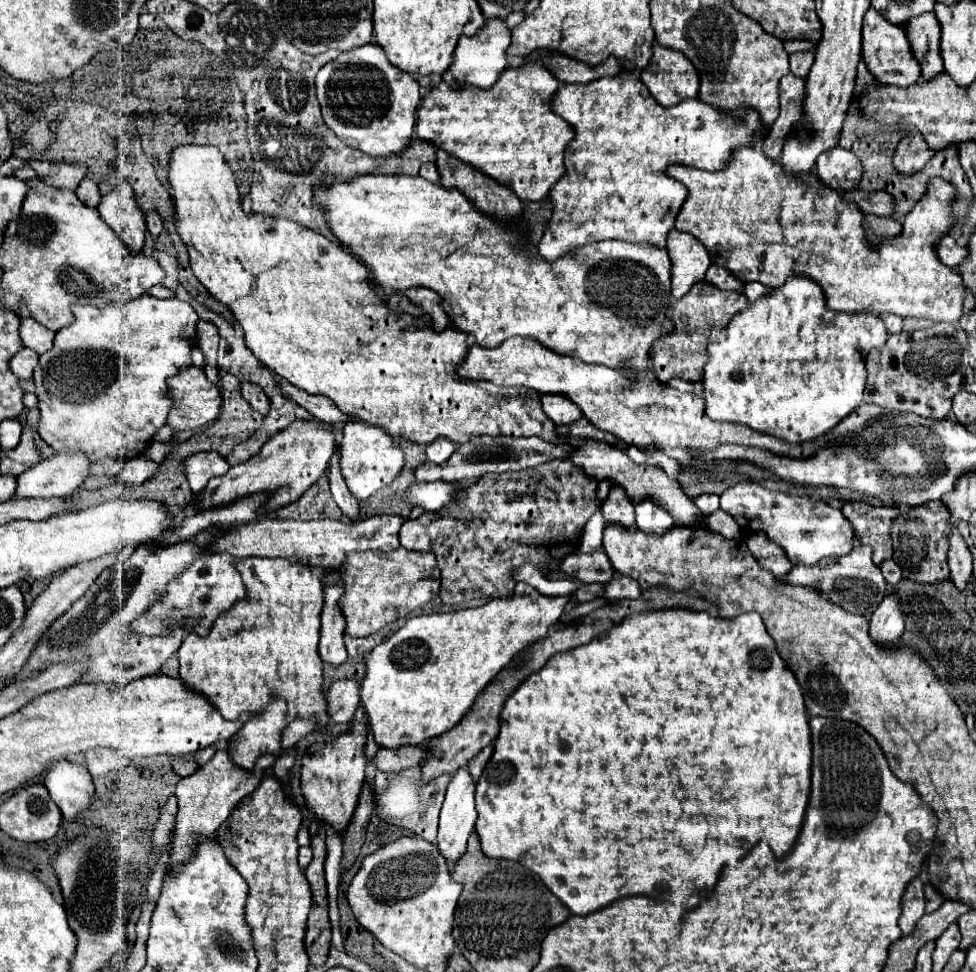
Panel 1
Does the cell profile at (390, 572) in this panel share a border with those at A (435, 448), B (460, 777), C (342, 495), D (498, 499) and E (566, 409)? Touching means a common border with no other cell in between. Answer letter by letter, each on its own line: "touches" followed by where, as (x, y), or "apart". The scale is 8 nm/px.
A: apart
B: apart
C: apart
D: touches (436, 564)
E: apart

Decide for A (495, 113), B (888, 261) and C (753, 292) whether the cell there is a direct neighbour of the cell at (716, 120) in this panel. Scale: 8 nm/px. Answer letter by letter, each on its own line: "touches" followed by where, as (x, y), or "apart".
A: touches (567, 144)
B: touches (698, 169)
C: apart

